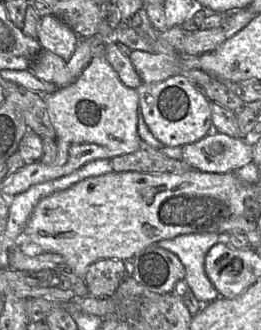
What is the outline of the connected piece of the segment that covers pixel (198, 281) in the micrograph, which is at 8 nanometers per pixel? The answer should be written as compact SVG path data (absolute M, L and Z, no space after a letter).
M216 233L184 234L161 240L157 246L174 253L185 269L185 281L196 299L207 304L220 297L205 272L205 257L221 236Z

